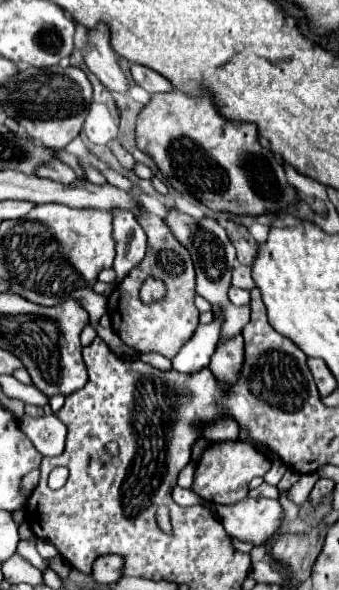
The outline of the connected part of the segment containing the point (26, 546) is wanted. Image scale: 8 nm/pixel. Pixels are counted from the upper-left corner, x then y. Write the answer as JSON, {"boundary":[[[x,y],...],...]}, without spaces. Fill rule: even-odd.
{"boundary":[[[23,539],[19,545],[17,545],[17,555],[25,557],[29,563],[33,563],[37,569],[45,569],[47,567],[47,561],[41,559],[41,555],[37,553],[37,547],[35,547],[35,541],[33,539]]]}

